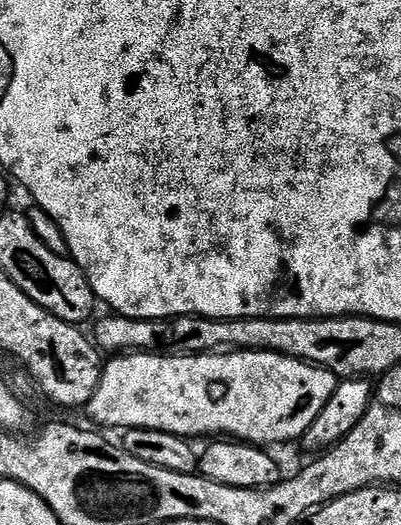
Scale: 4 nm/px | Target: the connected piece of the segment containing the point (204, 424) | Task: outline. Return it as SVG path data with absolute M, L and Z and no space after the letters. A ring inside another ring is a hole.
M230 350L225 354L203 354L201 356L159 356L152 352L128 352L115 355L105 361L100 386L96 394L91 398L88 405L88 413L98 424L103 424L106 428L147 428L148 430L160 430L161 432L171 432L177 436L195 438L194 436L210 436L209 438L233 438L239 442L247 444L257 444L259 446L271 446L270 444L286 444L289 440L297 441L306 431L312 422L324 410L328 398L332 398L334 389L338 387L340 381L333 376L327 368L317 368L314 364L308 364L305 360L288 358L284 354L275 352L247 352L245 350Z

